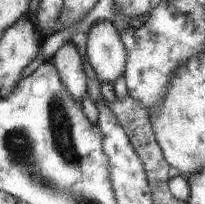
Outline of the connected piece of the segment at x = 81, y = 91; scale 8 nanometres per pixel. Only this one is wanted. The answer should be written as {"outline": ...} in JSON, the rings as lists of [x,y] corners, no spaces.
{"outline":[[[76,40],[65,42],[53,55],[52,62],[72,97],[82,103],[89,79],[84,72],[84,63],[80,58]]]}

